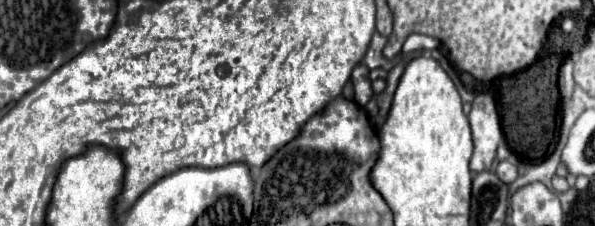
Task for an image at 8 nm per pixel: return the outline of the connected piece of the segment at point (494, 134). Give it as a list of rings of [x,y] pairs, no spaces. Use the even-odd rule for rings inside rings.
[[[482,92],[472,102],[472,112],[468,116],[474,140],[474,154],[470,158],[470,170],[482,172],[490,170],[496,158],[498,142],[502,140],[500,116],[490,92]]]

